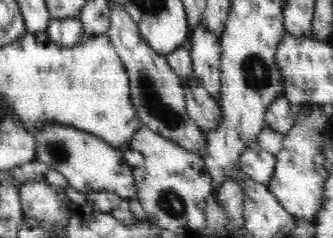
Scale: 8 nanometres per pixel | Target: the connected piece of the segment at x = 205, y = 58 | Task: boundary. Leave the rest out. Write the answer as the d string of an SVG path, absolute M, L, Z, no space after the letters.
M200 23L189 39L192 45L193 77L201 83L217 103L221 103L221 47L218 34Z

